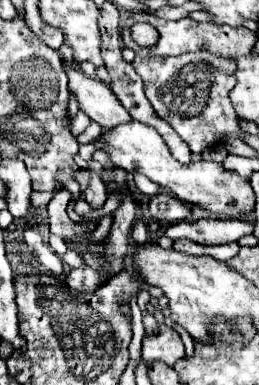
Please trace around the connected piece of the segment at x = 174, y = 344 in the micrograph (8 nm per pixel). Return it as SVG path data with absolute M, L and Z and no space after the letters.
M161 326L155 332L147 332L143 336L143 348L141 356L145 364L151 364L155 360L161 360L169 366L173 366L179 358L185 356L185 346L181 342L181 336L171 326Z

